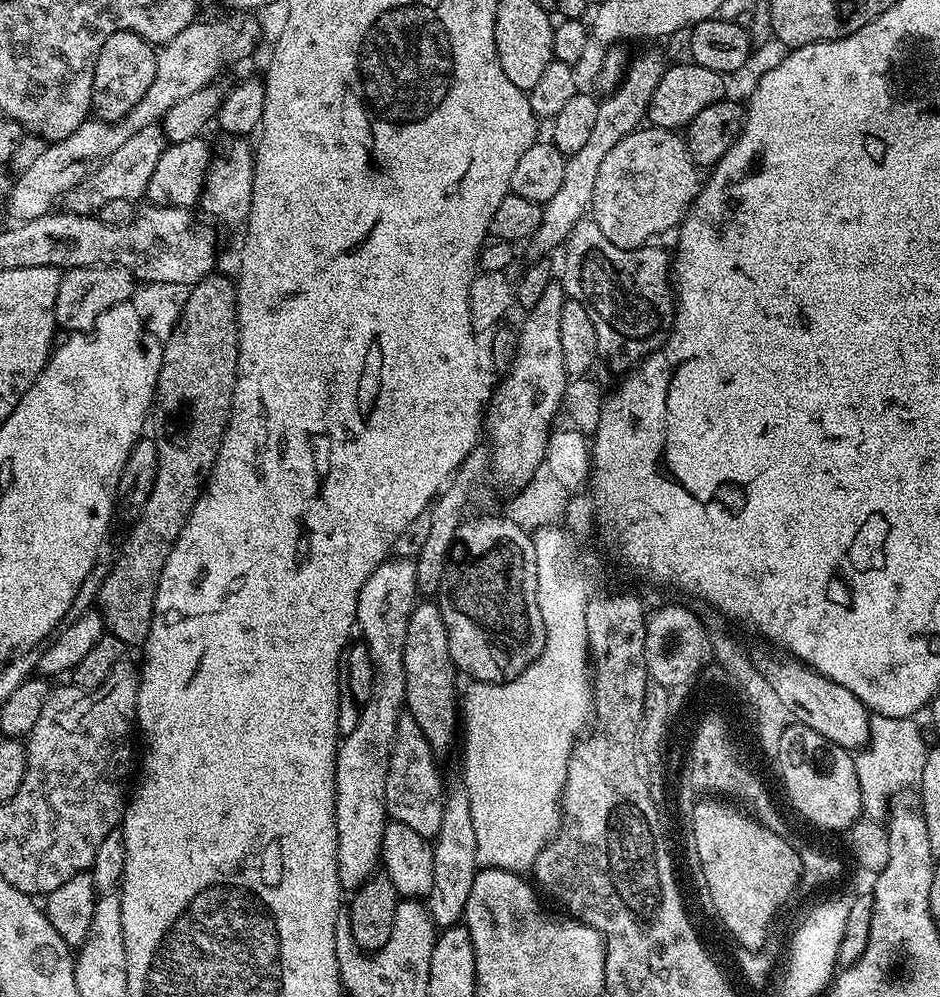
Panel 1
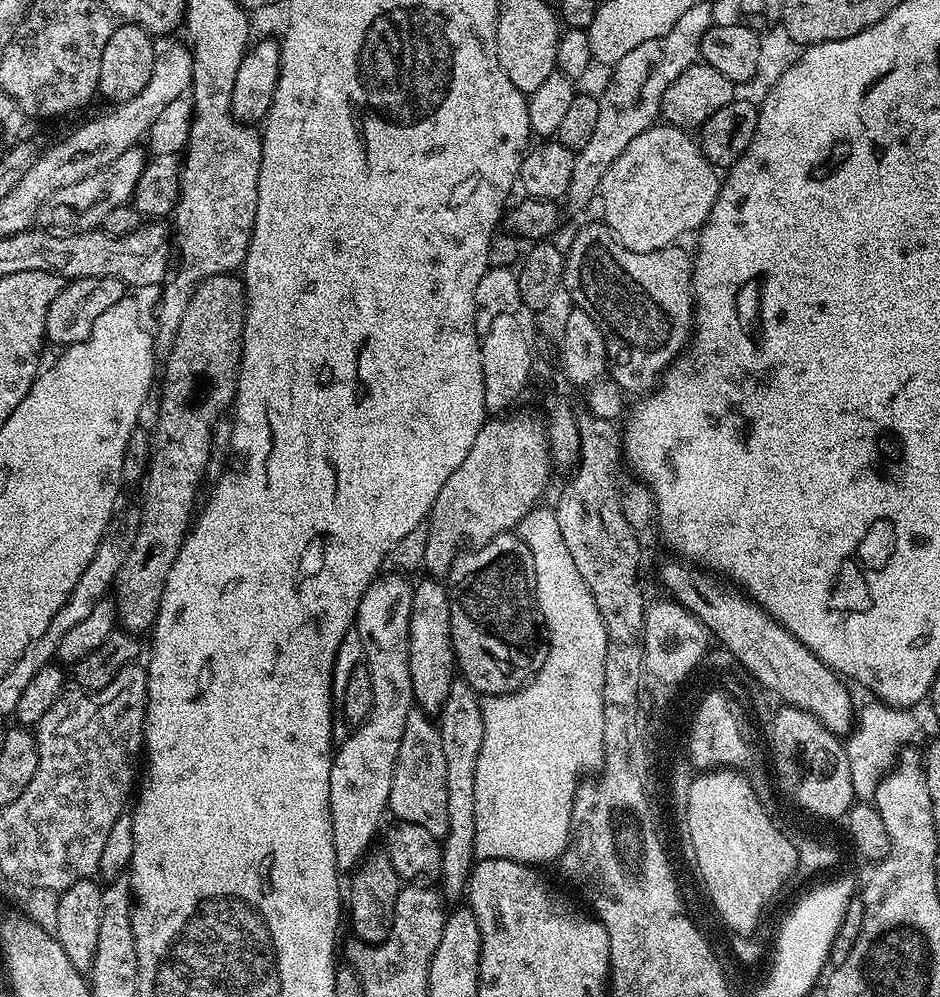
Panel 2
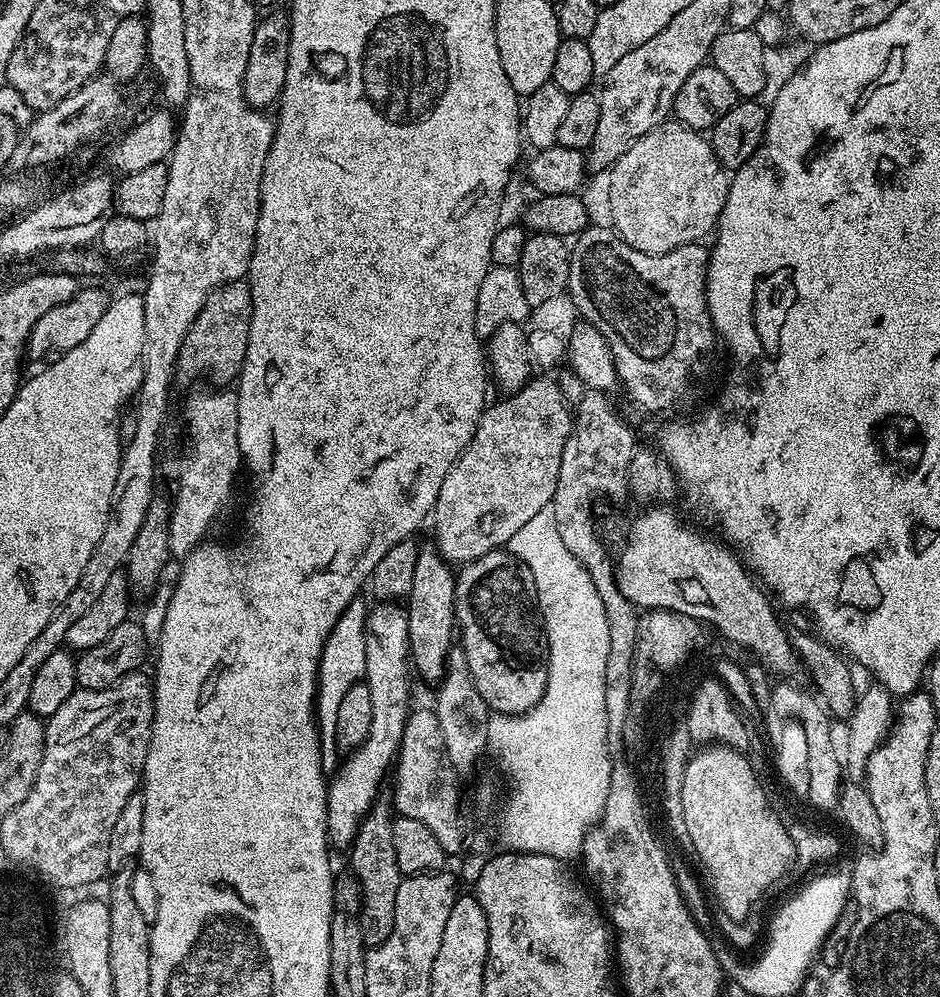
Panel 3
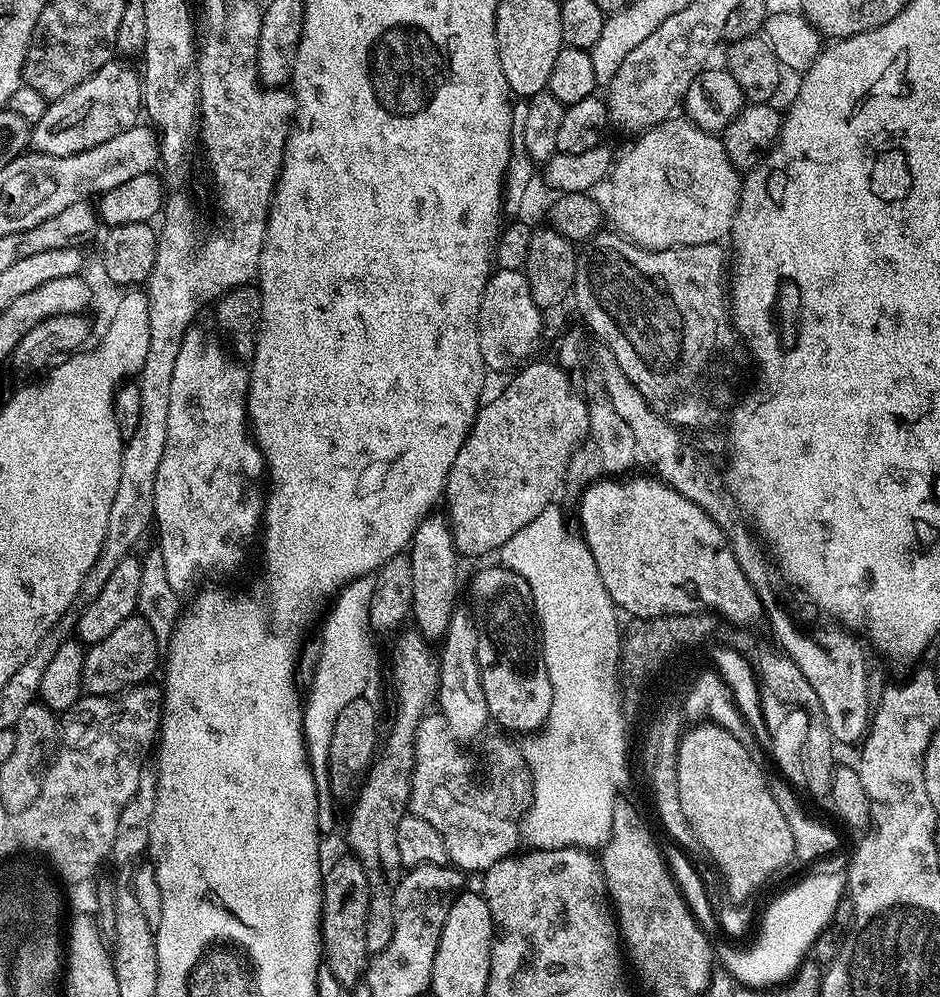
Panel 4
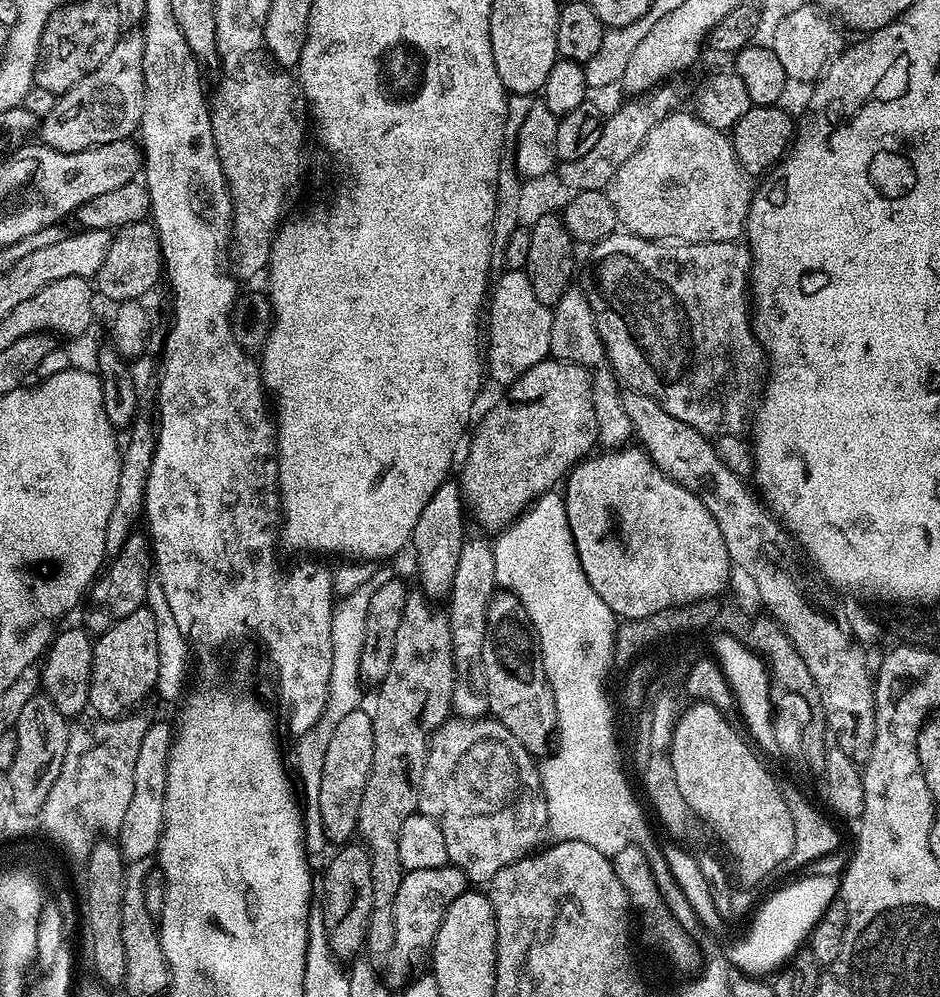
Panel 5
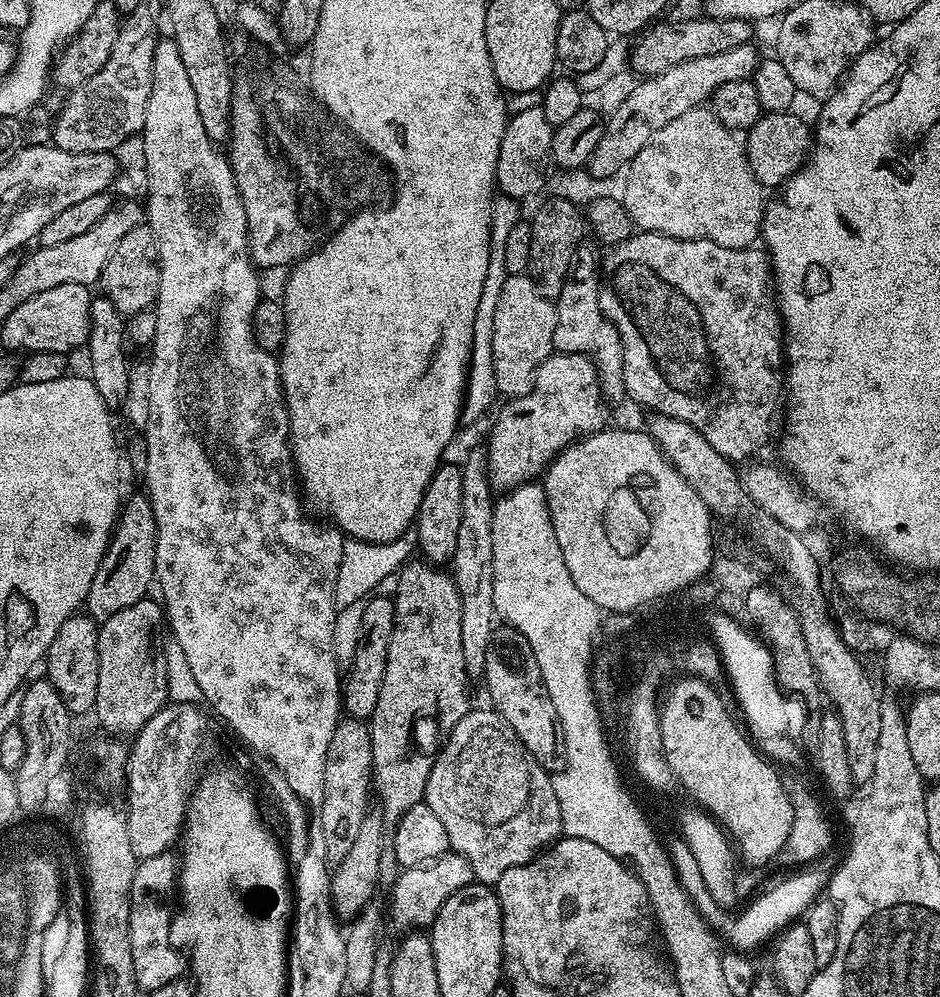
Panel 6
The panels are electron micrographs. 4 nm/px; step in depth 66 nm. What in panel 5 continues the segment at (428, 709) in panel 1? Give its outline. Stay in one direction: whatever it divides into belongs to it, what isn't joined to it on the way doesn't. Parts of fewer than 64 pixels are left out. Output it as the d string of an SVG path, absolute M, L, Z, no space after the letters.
M449 478L444 484L430 494L418 522L414 525L414 534L410 541L410 552L416 555L416 572L420 575L419 591L429 598L447 597L454 582L454 570L458 570L458 557L466 539L464 532L466 520L466 501L461 493L459 483Z

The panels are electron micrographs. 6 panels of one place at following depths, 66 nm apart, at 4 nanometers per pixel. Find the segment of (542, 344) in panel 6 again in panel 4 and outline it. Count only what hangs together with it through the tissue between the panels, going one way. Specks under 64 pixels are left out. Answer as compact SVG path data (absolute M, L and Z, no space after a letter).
M505 268L493 271L488 277L480 303L480 345L485 369L489 373L504 372L527 361L544 332L544 316L545 313L530 294L530 286L523 271Z

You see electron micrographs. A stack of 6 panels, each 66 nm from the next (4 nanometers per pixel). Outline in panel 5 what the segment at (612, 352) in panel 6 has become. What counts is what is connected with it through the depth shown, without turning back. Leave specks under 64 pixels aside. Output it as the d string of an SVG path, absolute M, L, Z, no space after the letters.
M569 286L562 294L562 298L552 308L548 355L553 360L567 360L569 364L580 364L585 369L591 370L594 413L597 419L599 443L608 450L625 447L629 443L633 431L630 418L626 418L622 385L611 367L605 366L604 343L598 334L598 326L594 314L590 310L590 302L579 287Z

